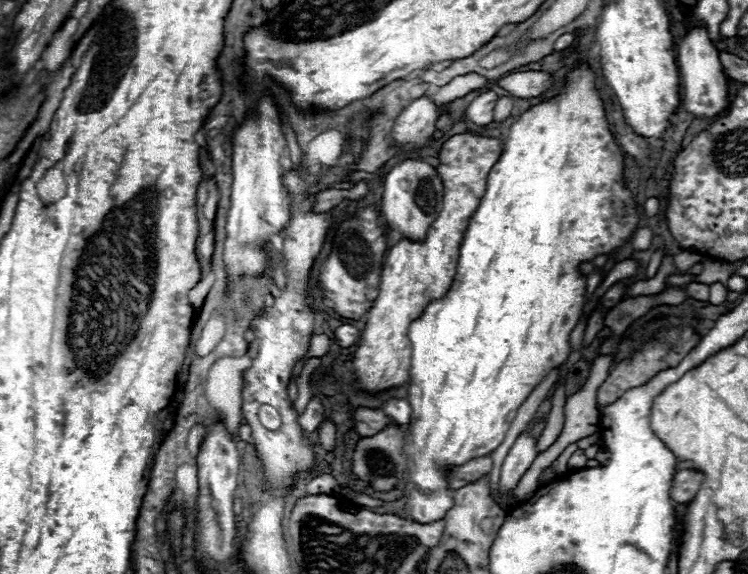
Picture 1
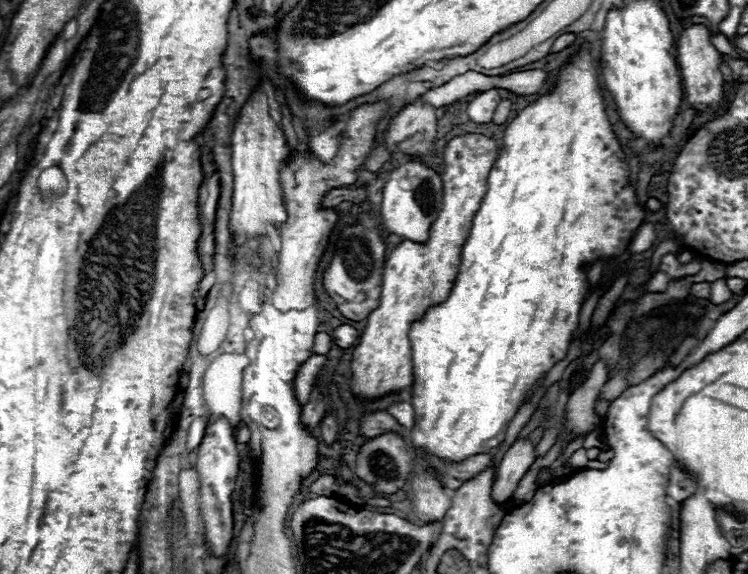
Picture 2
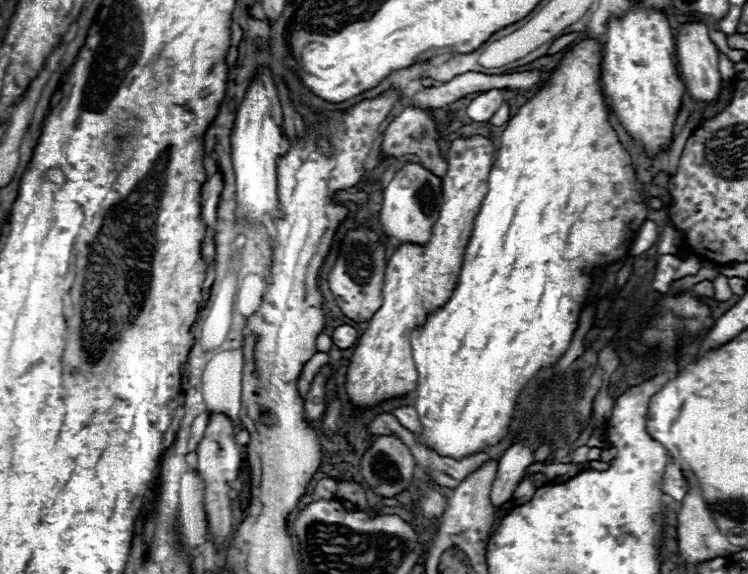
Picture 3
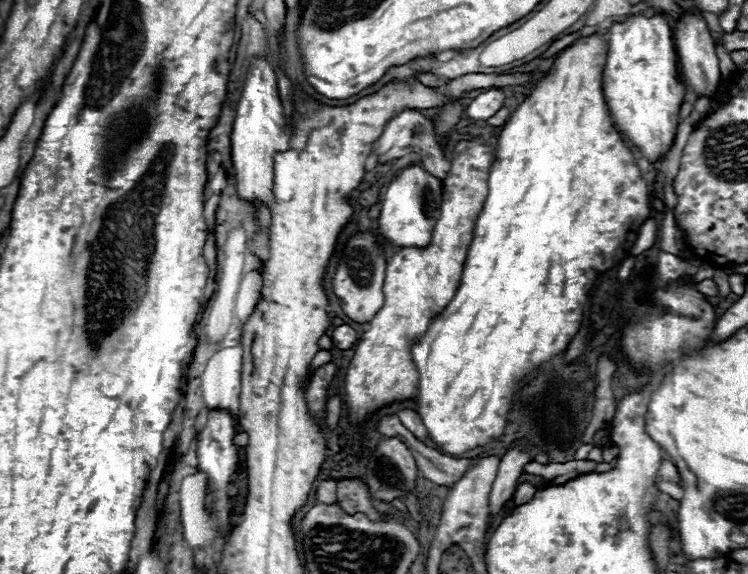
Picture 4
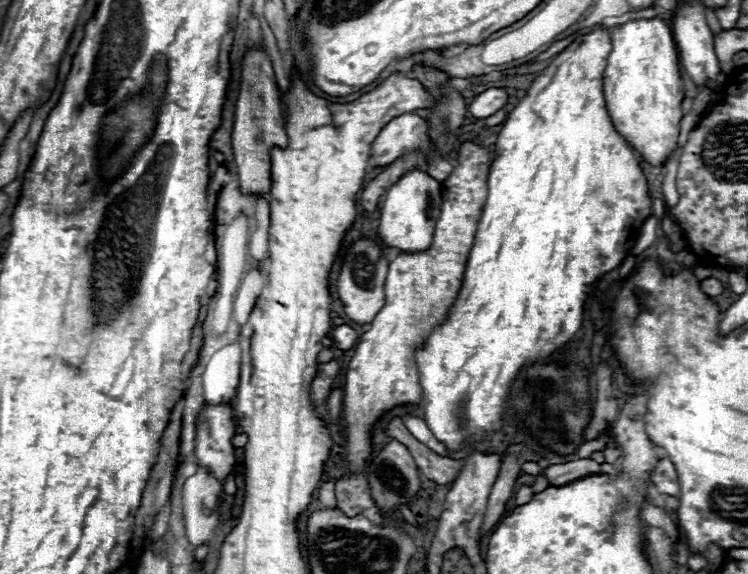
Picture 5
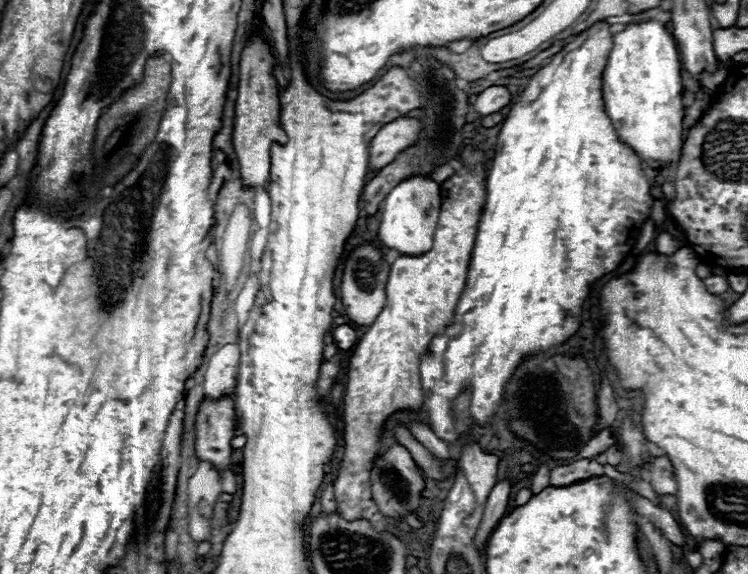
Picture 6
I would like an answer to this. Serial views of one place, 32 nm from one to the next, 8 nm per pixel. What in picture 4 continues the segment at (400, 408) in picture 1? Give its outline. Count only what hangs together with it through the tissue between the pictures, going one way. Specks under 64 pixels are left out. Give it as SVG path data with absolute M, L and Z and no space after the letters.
M410 408L400 410L400 412L398 412L398 418L400 418L400 422L402 422L402 424L404 424L404 426L406 426L406 428L416 436L416 438L424 440L428 446L432 446L432 448L434 448L434 444L426 440L426 428L424 428L424 424L422 424L420 416L418 416L414 410L410 410Z

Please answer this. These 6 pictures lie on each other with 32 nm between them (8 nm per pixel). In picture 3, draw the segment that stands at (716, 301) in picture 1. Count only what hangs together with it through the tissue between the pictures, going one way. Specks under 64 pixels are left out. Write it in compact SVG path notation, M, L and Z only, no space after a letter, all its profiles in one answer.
M721 275L713 281L714 285L714 296L713 299L716 301L726 301L732 296L730 287L728 286L728 278Z

